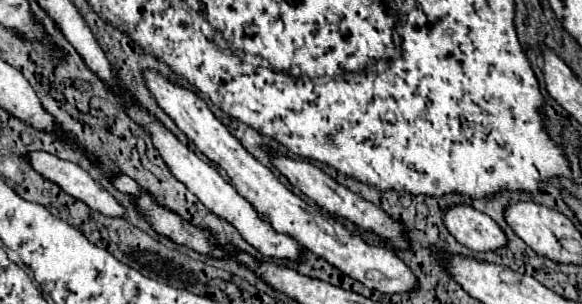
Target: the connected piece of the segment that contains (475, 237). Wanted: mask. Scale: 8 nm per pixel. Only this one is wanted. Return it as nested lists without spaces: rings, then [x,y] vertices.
[[[454,203],[454,205],[448,205],[444,211],[442,211],[442,219],[444,219],[444,225],[446,229],[450,231],[450,235],[466,245],[468,249],[472,251],[494,251],[498,247],[504,247],[506,245],[506,235],[502,233],[502,229],[482,211],[476,211],[472,205],[468,203]]]

